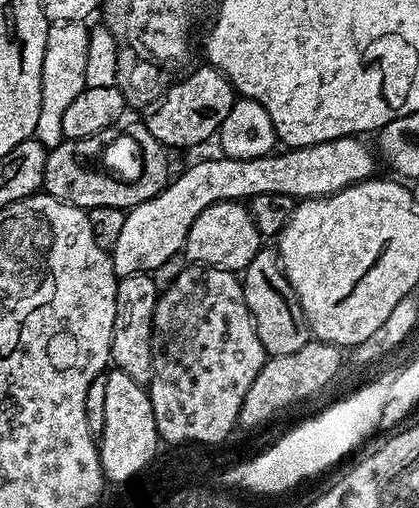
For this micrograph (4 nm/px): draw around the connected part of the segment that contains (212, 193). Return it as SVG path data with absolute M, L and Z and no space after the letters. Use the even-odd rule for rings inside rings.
M351 136L349 138L337 138L331 142L321 142L315 146L299 146L297 148L286 148L283 149L283 154L278 154L279 152L271 152L265 154L263 158L227 158L225 156L217 156L218 158L206 158L203 162L194 162L182 175L175 177L171 181L170 185L164 187L162 191L156 196L152 196L152 200L144 200L144 204L136 204L132 209L126 211L126 219L124 220L124 229L120 232L119 238L116 239L116 244L114 245L112 251L112 261L114 264L114 273L118 275L119 278L133 278L135 276L145 275L147 272L152 272L156 268L160 268L160 264L164 264L168 260L179 257L183 253L186 237L188 236L188 228L192 228L192 223L195 222L196 216L200 216L200 212L204 212L204 208L208 208L212 204L217 202L236 202L239 200L249 200L260 196L264 192L276 192L277 194L286 194L289 198L295 200L301 200L304 198L322 198L325 194L335 194L340 192L344 188L348 188L352 184L357 182L363 182L366 178L371 177L375 173L374 170L374 158L376 162L376 154L373 149L370 150L365 146L363 139L358 136Z

